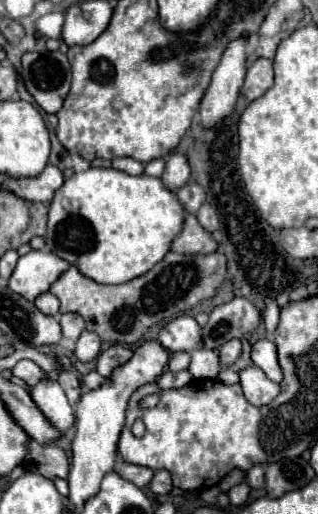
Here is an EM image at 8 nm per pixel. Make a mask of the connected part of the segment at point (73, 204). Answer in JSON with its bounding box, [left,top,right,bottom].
[47,169,187,283]

